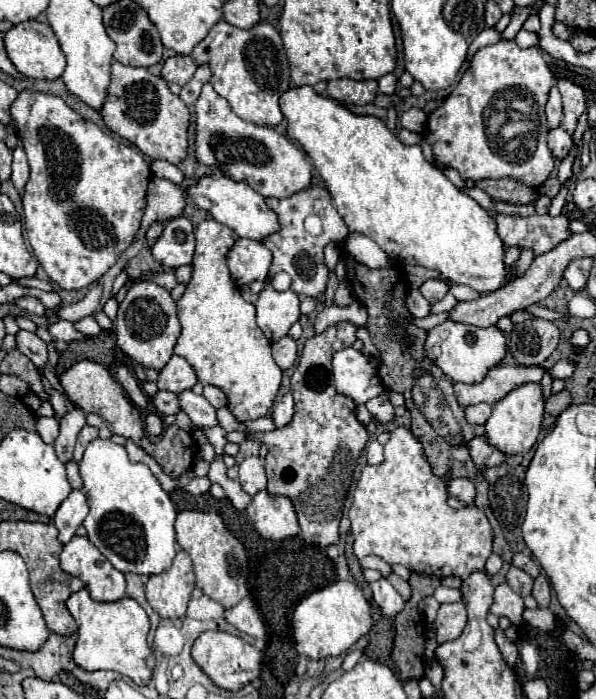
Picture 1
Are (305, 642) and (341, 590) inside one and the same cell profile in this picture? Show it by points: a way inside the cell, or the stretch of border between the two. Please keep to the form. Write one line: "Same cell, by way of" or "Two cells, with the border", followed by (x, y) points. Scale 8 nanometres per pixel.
Same cell, by way of (308, 642)

